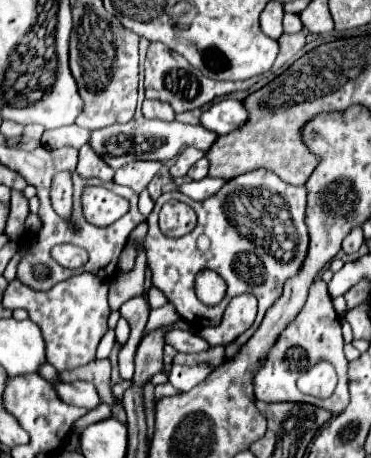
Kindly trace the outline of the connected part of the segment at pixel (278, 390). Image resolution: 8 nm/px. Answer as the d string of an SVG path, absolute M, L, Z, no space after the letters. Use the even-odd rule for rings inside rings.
M315 279L309 287L309 297L303 305L303 309L297 313L297 317L287 325L287 329L279 335L279 339L275 341L275 345L271 347L271 351L267 353L263 367L253 375L253 391L255 397L261 401L269 401L269 403L277 403L277 401L305 401L305 403L315 403L319 407L327 407L331 409L333 415L337 415L339 411L343 411L349 403L349 379L347 379L347 357L343 353L343 335L341 335L341 323L337 317L337 311L333 309L331 297L327 295L327 283L323 279ZM319 359L329 359L337 373L341 375L341 383L335 389L335 393L327 399L317 399L311 395L301 393L295 387L295 373L315 365Z

